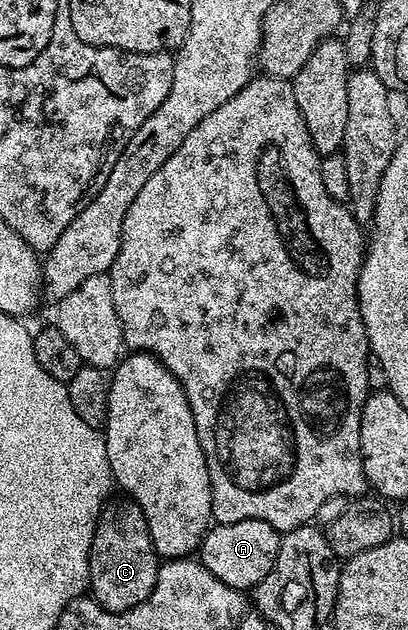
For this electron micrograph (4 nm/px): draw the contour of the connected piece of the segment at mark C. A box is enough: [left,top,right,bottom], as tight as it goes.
[88,498,159,613]

